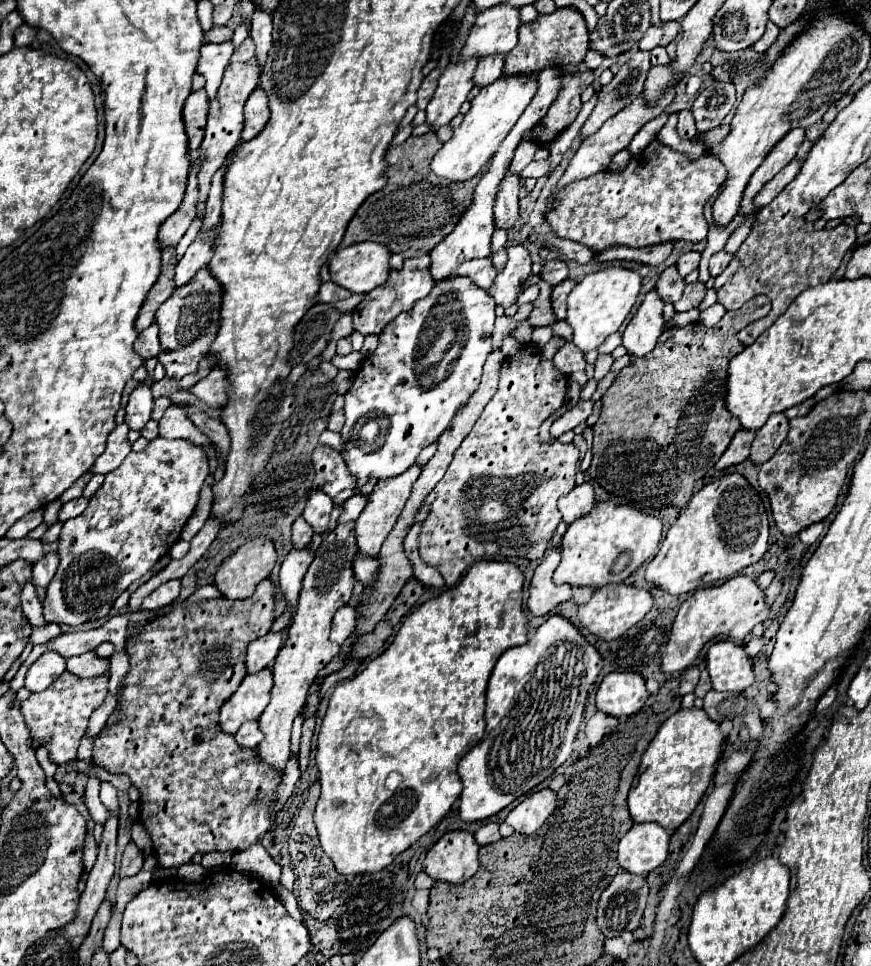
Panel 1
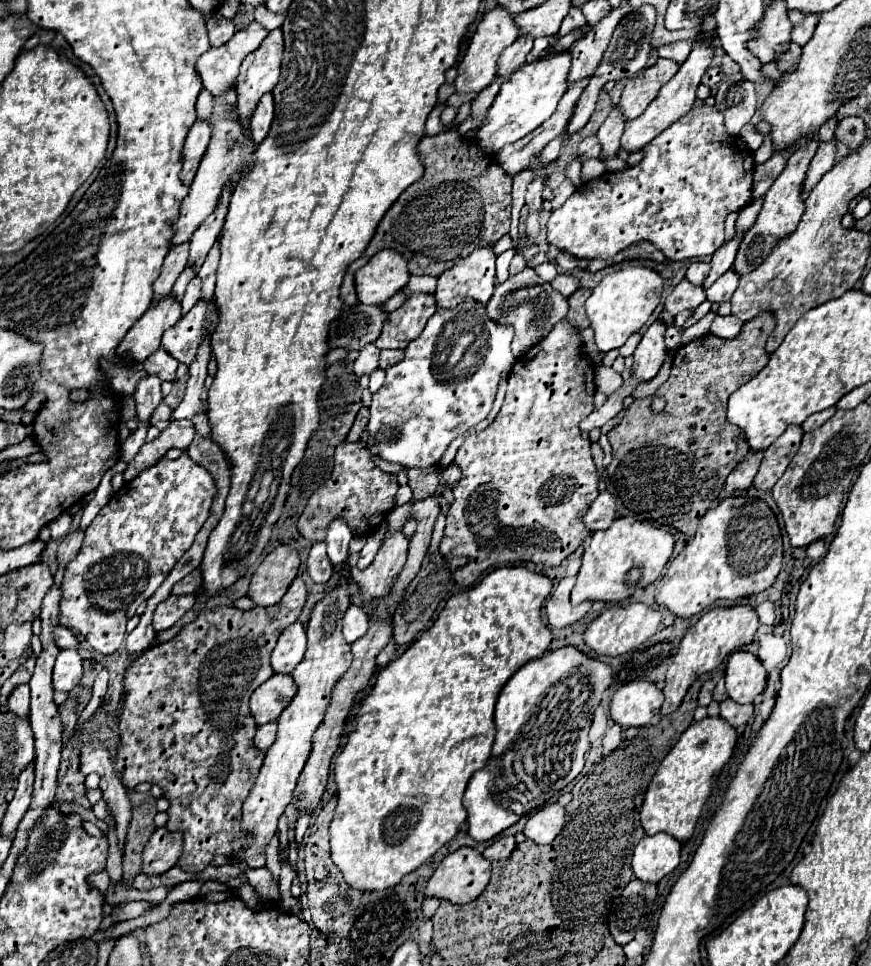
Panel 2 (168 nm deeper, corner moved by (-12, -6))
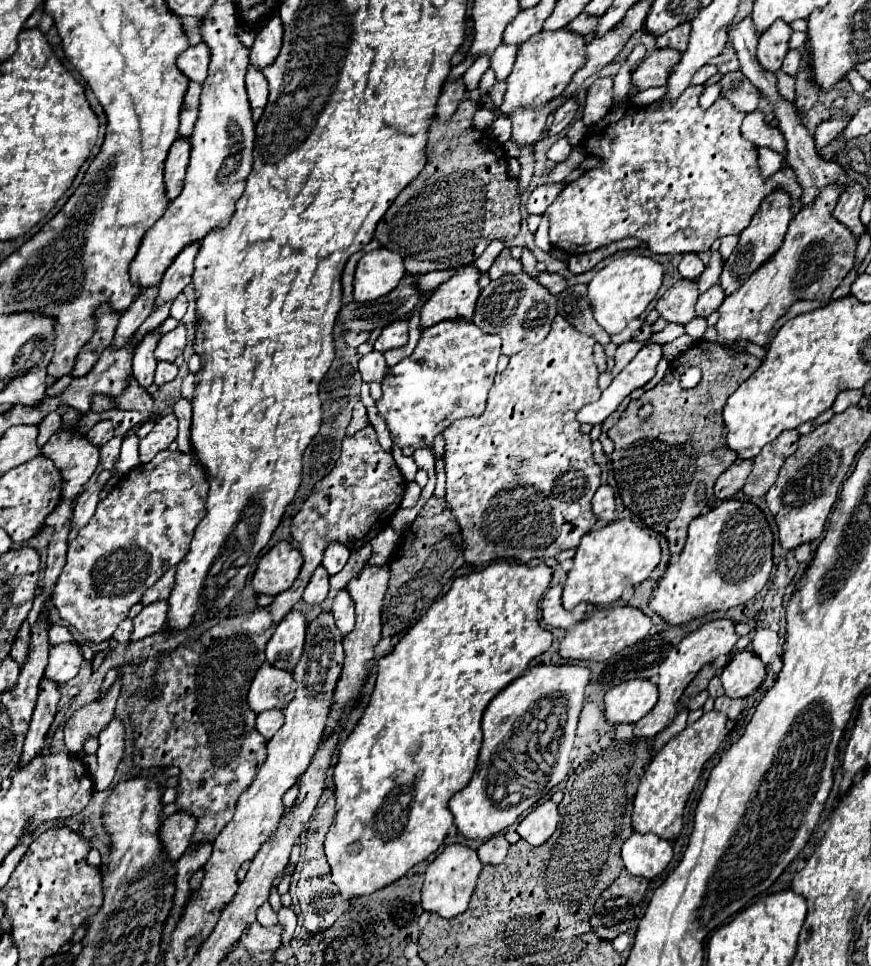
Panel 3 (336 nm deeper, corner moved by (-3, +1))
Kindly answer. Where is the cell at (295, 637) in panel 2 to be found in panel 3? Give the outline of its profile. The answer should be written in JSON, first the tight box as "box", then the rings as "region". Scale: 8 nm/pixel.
{"box":[267,610,307,672],"region":[[[289,610],[267,642],[267,660],[279,670],[293,672],[305,646],[307,620],[299,610]]]}

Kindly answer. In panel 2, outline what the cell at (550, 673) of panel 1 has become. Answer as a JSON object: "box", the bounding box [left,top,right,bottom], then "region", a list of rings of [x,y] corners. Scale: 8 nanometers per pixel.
{"box":[464,645,610,841],"region":[[[572,645],[546,651],[508,679],[496,701],[494,721],[498,733],[492,755],[486,767],[470,777],[464,793],[472,839],[488,841],[496,837],[580,775],[584,753],[590,747],[588,729],[594,709],[610,683],[610,665],[588,657]]]}

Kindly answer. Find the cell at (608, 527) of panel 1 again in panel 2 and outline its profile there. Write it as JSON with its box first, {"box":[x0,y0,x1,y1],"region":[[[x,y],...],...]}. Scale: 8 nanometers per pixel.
{"box":[572,517,674,605],"region":[[[618,517],[608,529],[592,533],[590,545],[582,555],[578,581],[572,589],[572,603],[578,605],[586,599],[618,603],[630,597],[636,589],[642,589],[658,579],[672,555],[672,549],[674,537],[670,531],[652,527],[646,521],[636,521],[634,517]]]}

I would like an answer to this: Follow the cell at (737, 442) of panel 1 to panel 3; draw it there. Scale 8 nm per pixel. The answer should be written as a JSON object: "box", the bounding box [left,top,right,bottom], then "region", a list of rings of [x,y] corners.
{"box":[715,458,753,500],"region":[[[739,458],[729,470],[725,470],[719,476],[719,480],[715,484],[715,498],[719,498],[719,500],[733,498],[733,494],[737,494],[745,486],[745,480],[751,474],[751,468],[753,468],[751,460]]]}

